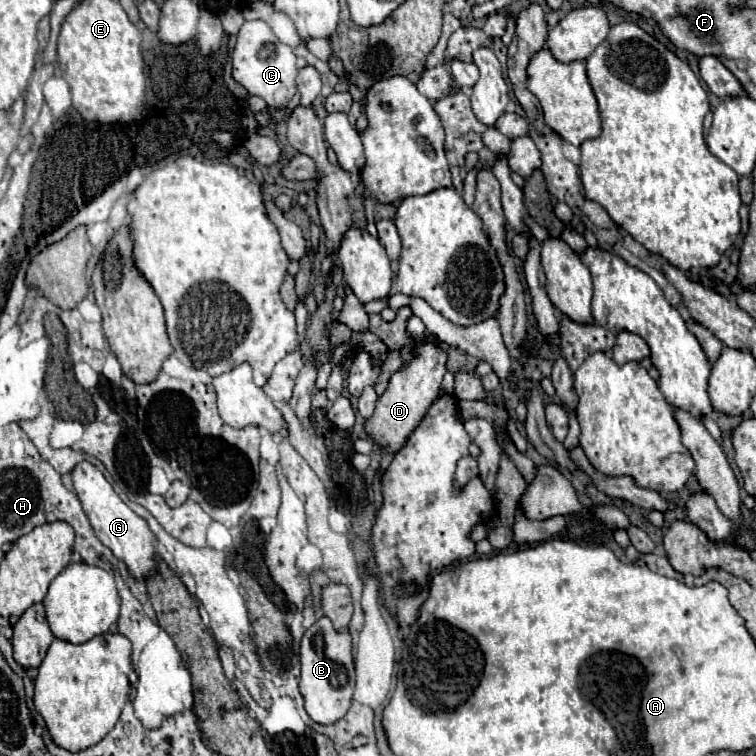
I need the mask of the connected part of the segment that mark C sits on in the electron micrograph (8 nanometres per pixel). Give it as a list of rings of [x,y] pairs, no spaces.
[[[247,20],[239,28],[237,44],[233,50],[233,78],[251,94],[261,96],[269,106],[285,106],[297,92],[295,88],[295,52],[291,46],[279,42],[279,38],[269,30],[263,20]]]

